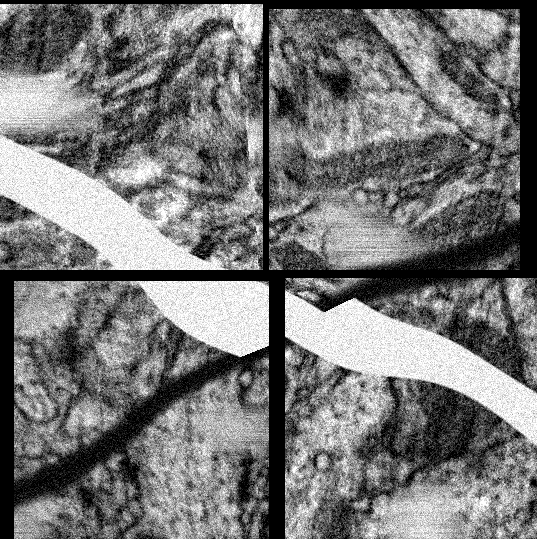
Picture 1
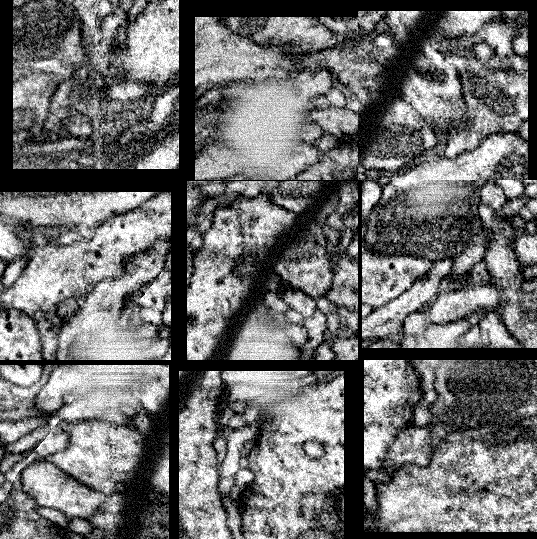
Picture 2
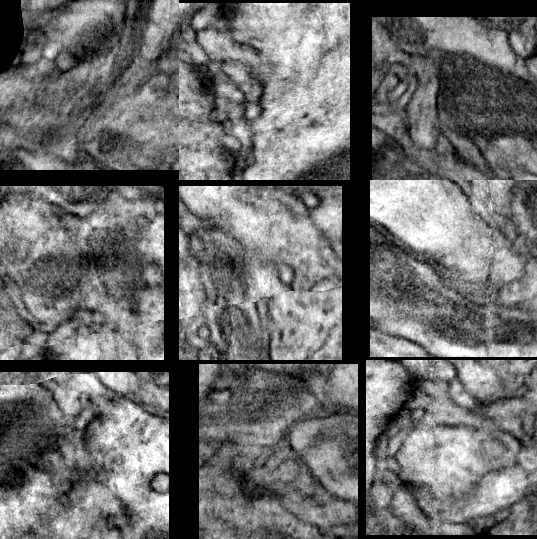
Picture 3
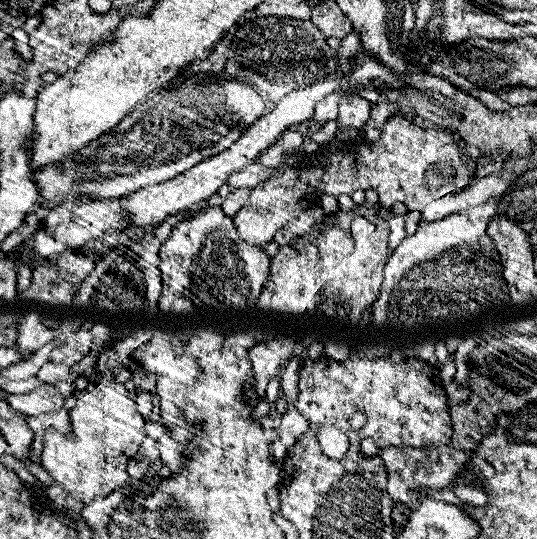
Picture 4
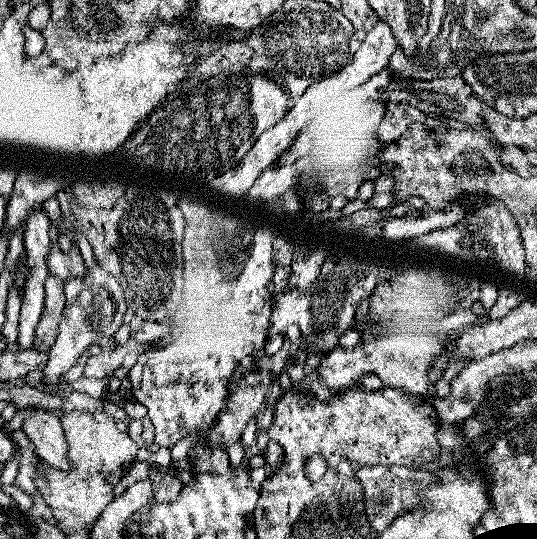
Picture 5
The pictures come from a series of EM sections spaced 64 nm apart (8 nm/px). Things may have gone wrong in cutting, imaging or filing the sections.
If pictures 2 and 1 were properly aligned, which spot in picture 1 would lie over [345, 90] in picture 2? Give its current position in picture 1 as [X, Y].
[281, 33]

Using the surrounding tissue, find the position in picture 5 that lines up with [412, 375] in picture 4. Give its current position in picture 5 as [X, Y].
[395, 396]

